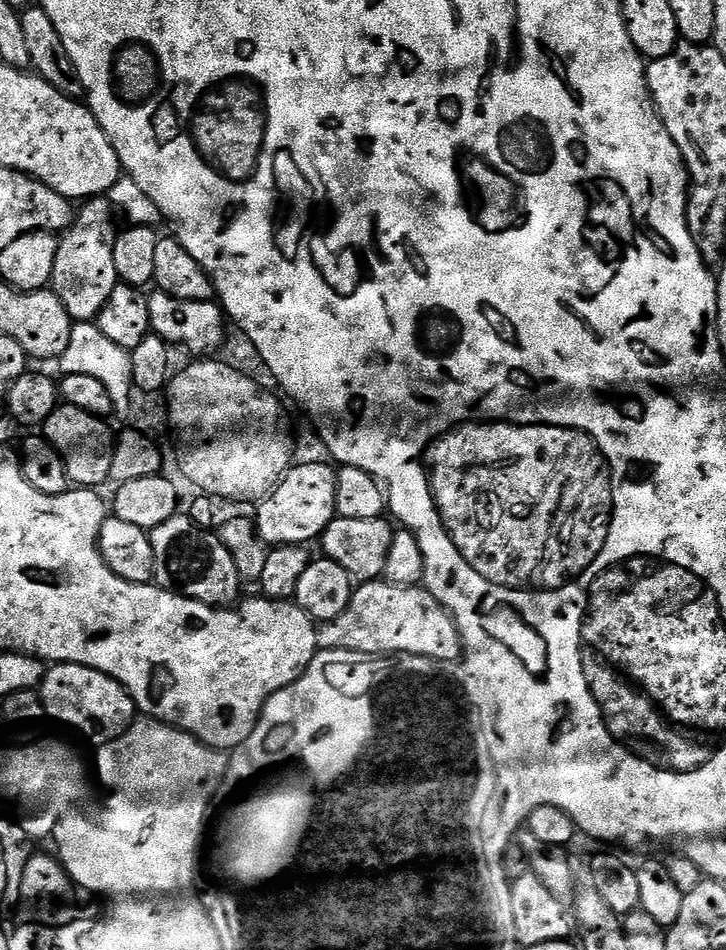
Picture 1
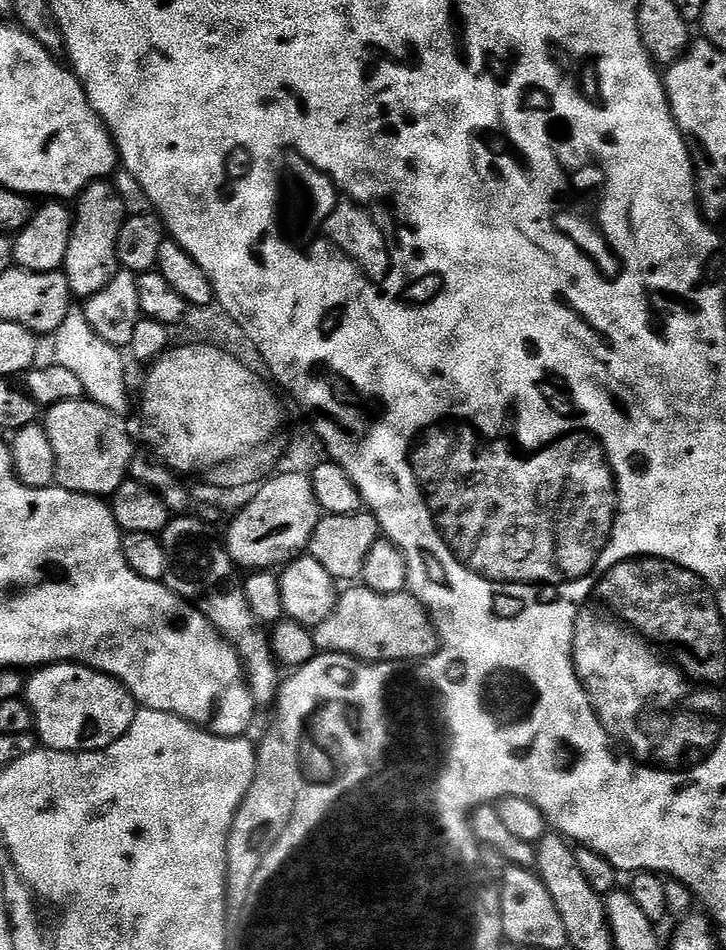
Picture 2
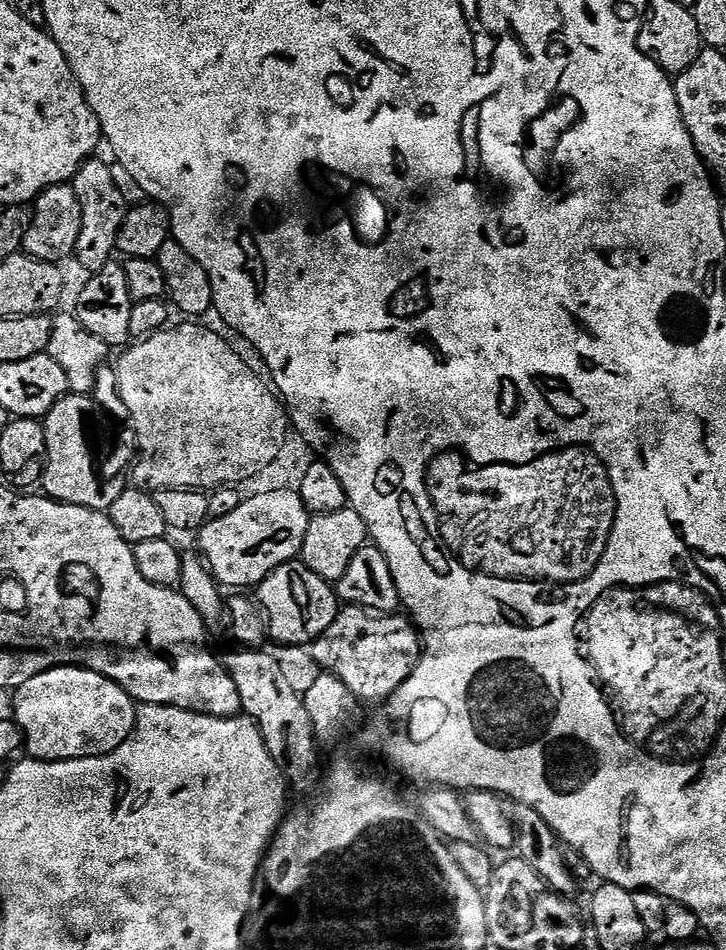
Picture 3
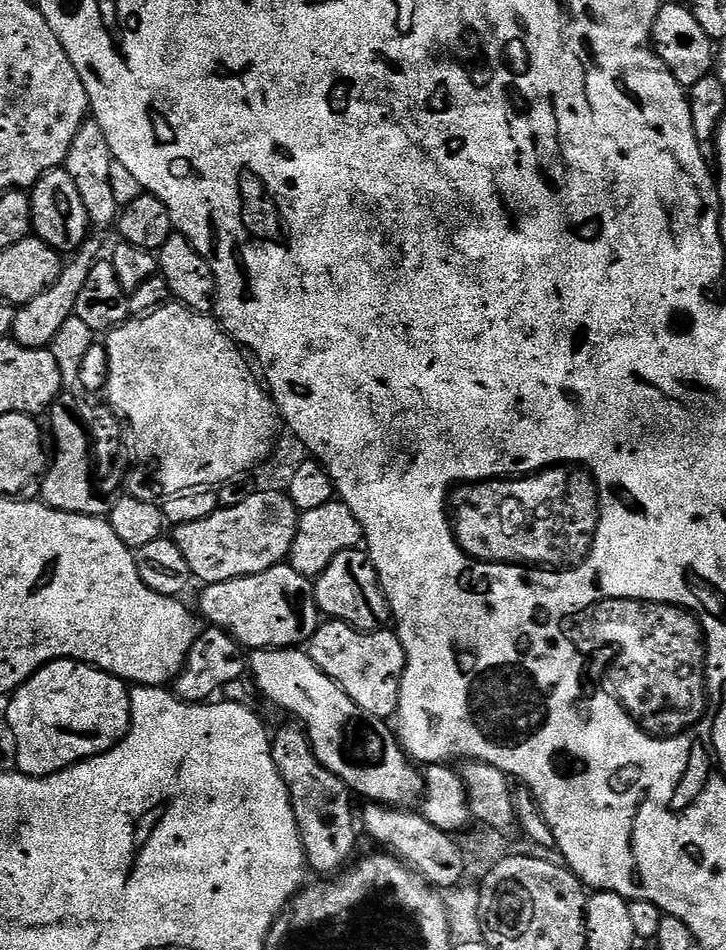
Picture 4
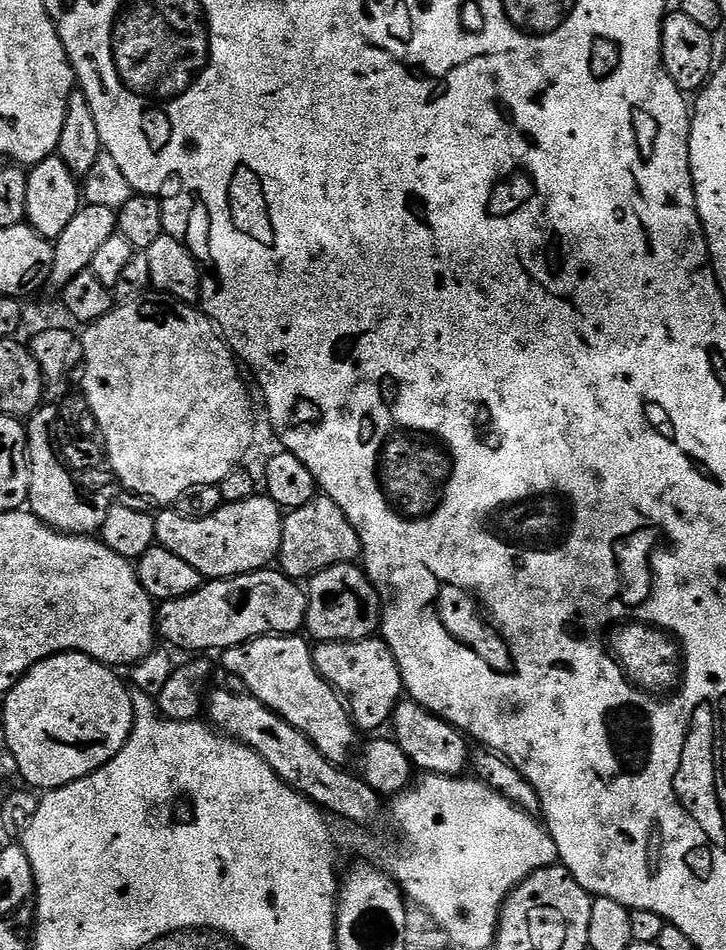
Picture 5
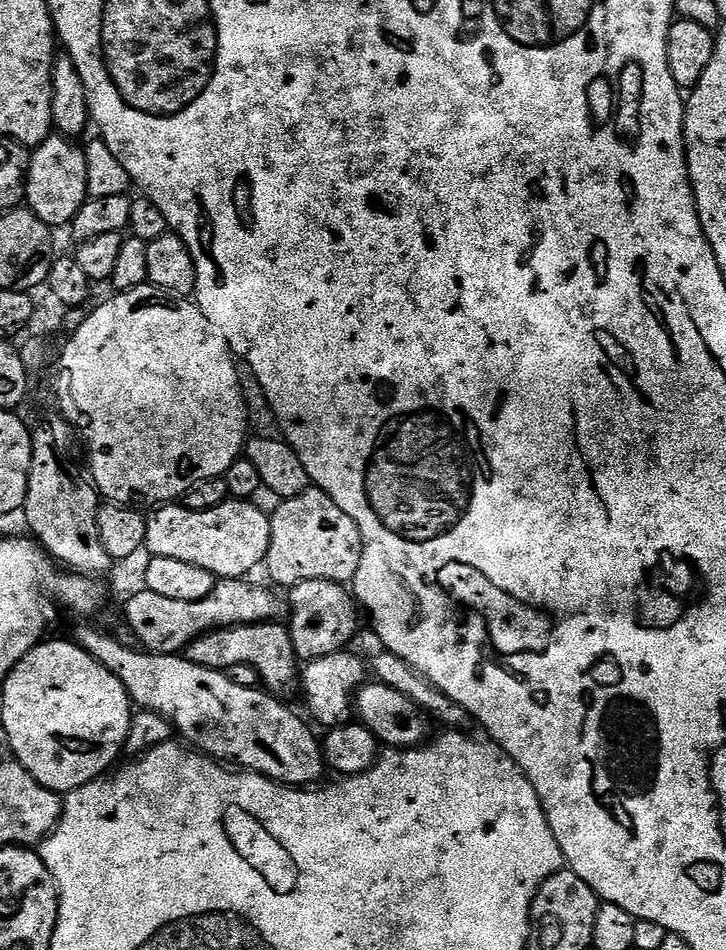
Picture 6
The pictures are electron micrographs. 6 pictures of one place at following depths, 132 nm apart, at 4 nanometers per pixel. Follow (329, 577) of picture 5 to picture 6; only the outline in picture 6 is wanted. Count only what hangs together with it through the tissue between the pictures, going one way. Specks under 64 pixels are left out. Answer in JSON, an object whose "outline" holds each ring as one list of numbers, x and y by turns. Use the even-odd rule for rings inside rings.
{"outline":[[311,580,291,585,289,592,292,593,288,600,286,596,286,604,292,607,292,645,301,661,317,660,326,654,345,651,351,645,348,643,360,628,362,612,355,595,345,585,329,580]]}

